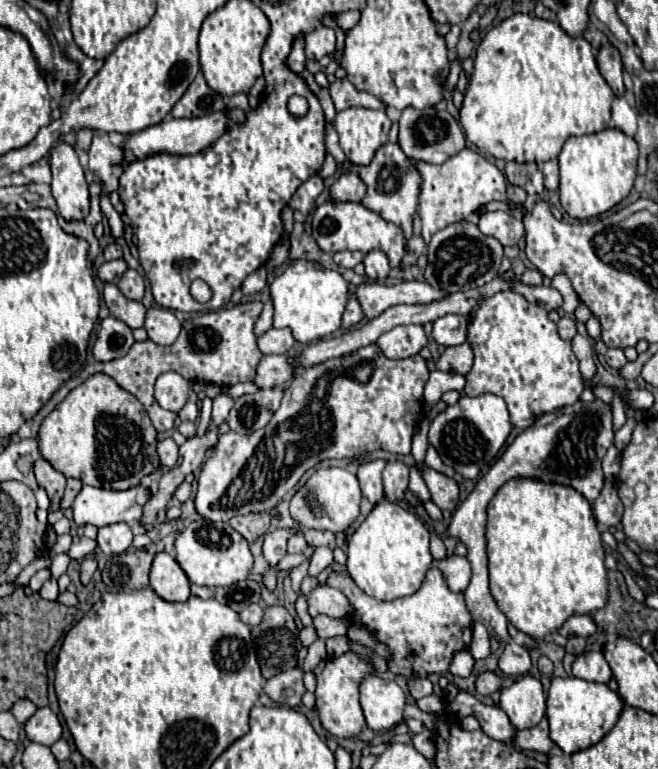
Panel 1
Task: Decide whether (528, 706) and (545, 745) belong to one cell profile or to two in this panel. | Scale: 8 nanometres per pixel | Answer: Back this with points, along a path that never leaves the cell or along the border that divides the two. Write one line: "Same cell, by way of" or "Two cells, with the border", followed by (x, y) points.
Two cells, with the border (516, 730), (530, 729), (531, 727), (537, 726), (545, 717)

